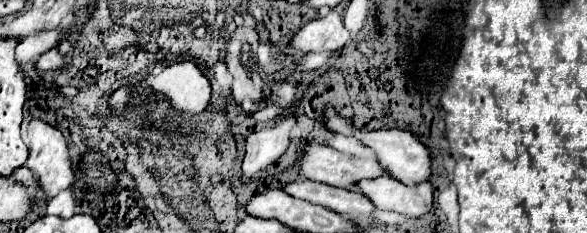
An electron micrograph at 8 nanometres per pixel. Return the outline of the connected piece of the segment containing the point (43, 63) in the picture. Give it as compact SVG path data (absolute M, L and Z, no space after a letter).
M53 46L51 50L47 50L45 54L41 54L41 58L35 64L37 72L47 72L47 70L61 70L65 68L65 56L61 56L59 46Z

